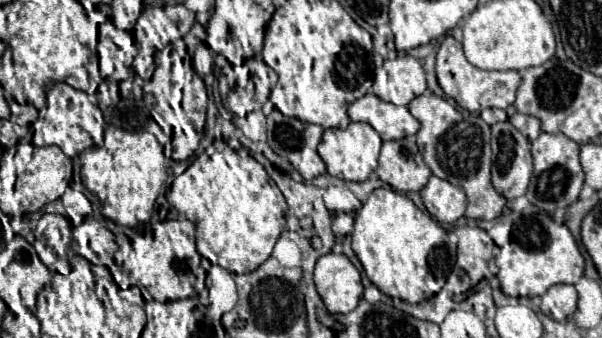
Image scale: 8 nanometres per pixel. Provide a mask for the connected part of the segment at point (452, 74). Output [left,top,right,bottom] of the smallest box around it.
[436,37,522,113]

